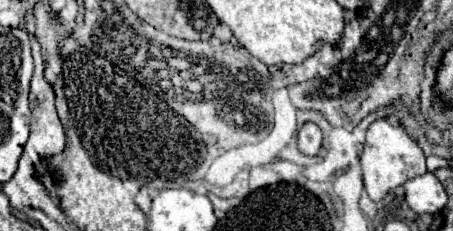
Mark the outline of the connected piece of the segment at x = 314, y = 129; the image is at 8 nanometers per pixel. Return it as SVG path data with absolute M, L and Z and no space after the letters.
M306 122L298 132L298 150L308 156L316 156L322 146L322 132L316 124Z

